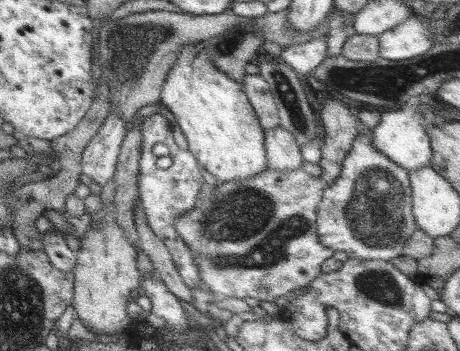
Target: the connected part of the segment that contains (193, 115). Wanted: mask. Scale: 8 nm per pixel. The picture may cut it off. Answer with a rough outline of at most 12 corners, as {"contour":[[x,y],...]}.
{"contour":[[200,42],[159,101],[219,183],[268,168],[242,84]]}

